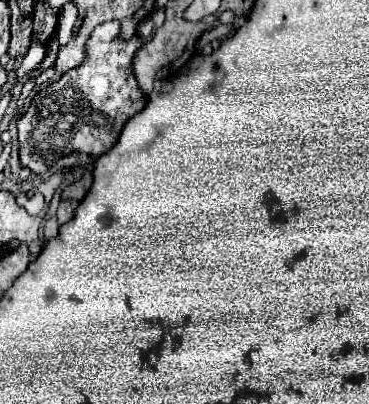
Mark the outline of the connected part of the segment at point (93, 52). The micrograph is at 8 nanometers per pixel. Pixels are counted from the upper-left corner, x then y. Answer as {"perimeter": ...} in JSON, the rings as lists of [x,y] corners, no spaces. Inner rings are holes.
{"perimeter":[[[119,23],[95,27],[85,43],[87,57],[83,63],[43,87],[47,91],[47,101],[41,95],[31,99],[27,111],[17,121],[21,167],[43,175],[55,161],[73,151],[103,155],[117,143],[125,123],[147,105],[147,97],[135,81],[131,61],[143,41],[137,35],[133,39],[121,39],[119,31]],[[73,103],[75,111],[65,111],[65,107]]]}

